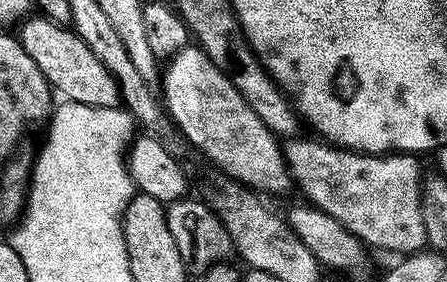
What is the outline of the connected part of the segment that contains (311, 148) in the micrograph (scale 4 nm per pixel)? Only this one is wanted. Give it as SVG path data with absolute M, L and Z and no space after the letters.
M294 138L283 143L283 159L290 173L291 181L319 210L332 216L346 230L361 239L370 247L378 241L390 242L392 249L399 254L421 251L426 245L426 219L422 211L421 179L422 171L410 152L393 154L375 154L372 152L353 151L317 140Z

